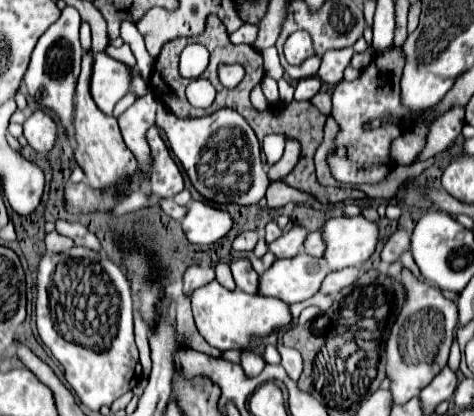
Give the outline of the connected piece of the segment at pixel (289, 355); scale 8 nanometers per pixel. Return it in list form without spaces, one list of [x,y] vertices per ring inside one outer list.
[[[281,342],[277,344],[277,350],[281,354],[281,366],[285,368],[287,376],[297,382],[299,376],[301,376],[301,372],[303,372],[303,358],[301,358],[301,354],[295,348],[283,346]]]

